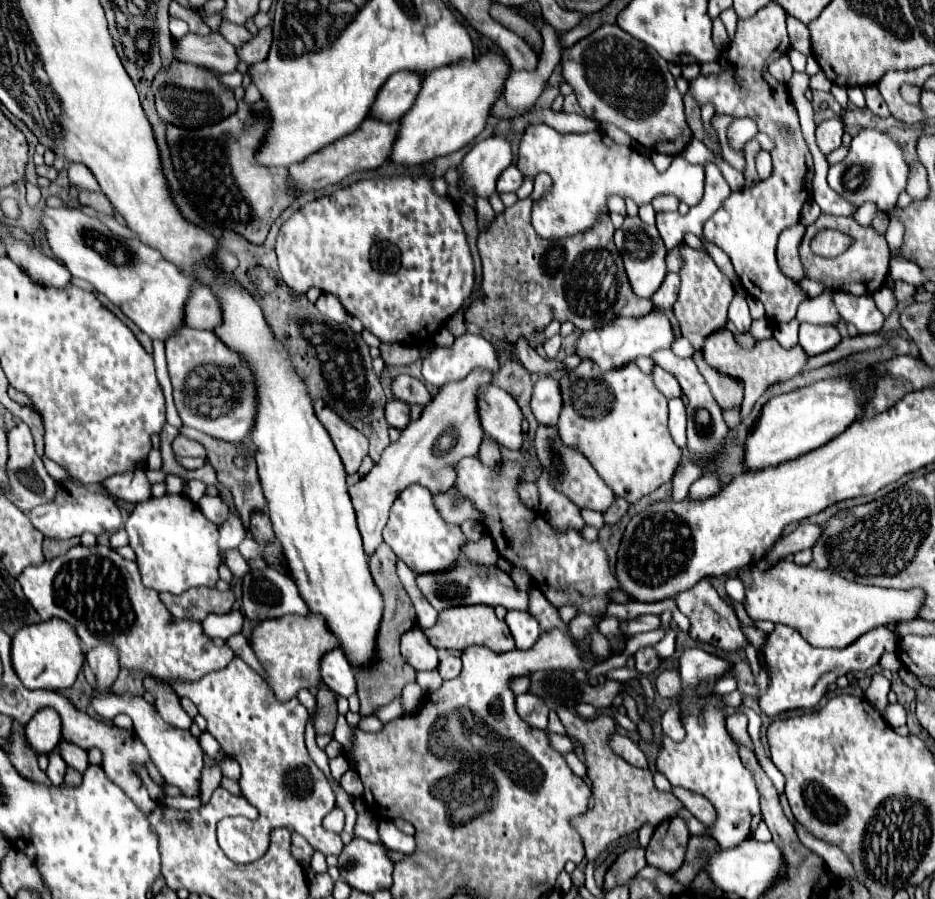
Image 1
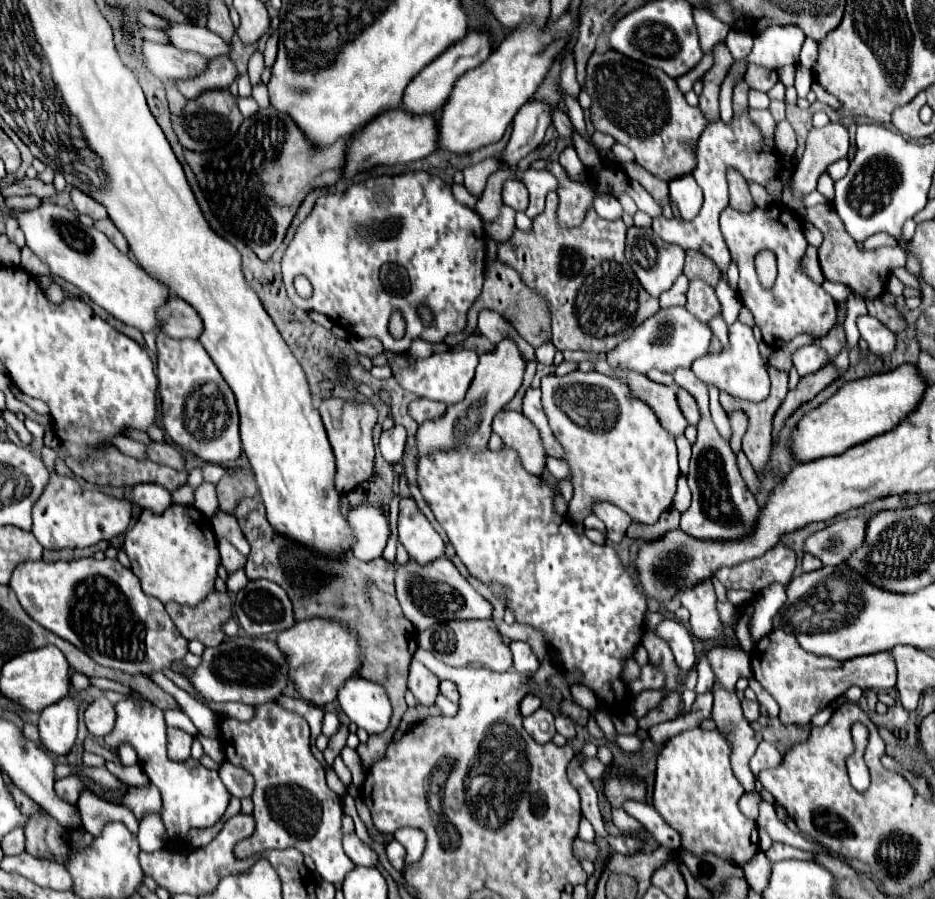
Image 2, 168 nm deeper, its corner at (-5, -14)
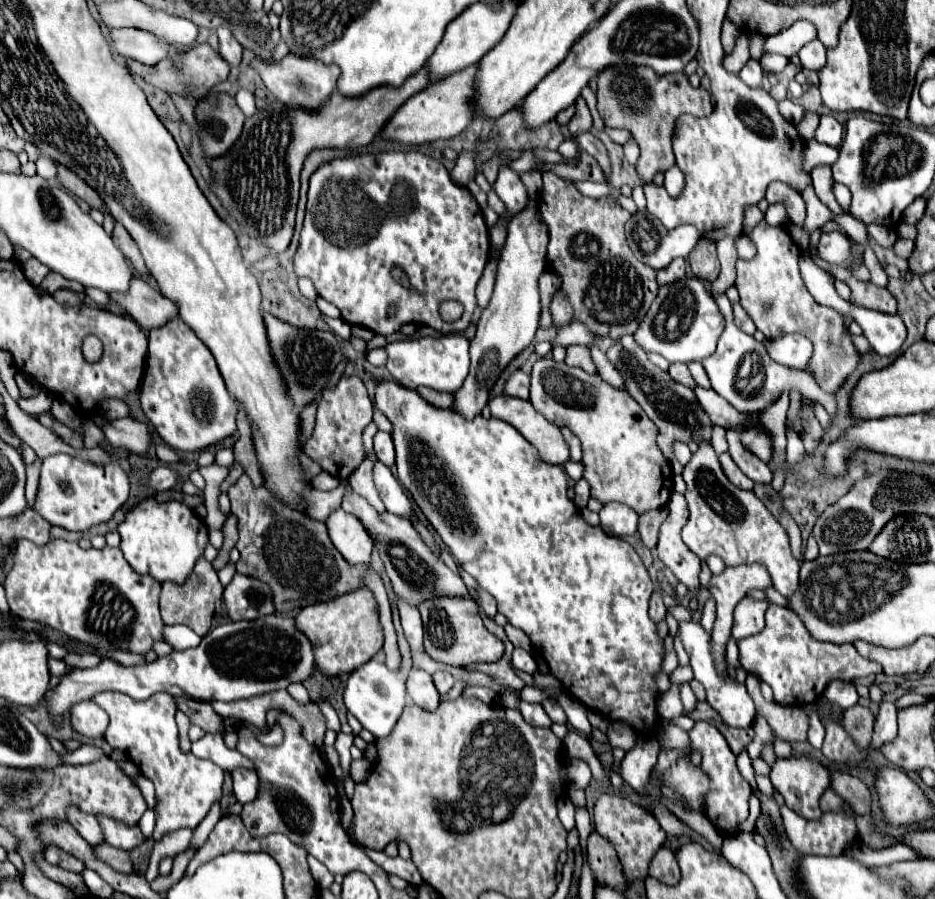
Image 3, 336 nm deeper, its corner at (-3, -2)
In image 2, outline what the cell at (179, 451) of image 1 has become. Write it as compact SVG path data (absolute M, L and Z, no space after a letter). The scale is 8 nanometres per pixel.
M153 444L147 448L147 458L157 462L157 464L165 464L165 466L171 466L179 472L185 472L185 456L183 452L173 446L173 444Z

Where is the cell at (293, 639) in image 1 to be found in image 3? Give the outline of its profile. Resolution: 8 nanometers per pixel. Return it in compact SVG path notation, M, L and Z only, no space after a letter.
M357 588L329 602L305 606L295 618L297 628L315 644L317 670L327 676L353 672L369 662L383 648L383 628L379 622L379 606L369 588Z

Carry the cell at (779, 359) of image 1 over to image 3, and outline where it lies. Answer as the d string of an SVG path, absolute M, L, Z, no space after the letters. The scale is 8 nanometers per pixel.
M727 432L727 440L729 440L729 454L733 458L733 462L739 466L739 470L749 476L753 482L757 484L771 484L773 474L767 468L767 464L763 464L759 458L751 456L741 444L739 444L739 432Z

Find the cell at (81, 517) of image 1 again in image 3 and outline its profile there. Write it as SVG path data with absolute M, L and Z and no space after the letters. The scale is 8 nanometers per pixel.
M55 454L43 460L35 510L53 526L83 532L93 524L111 520L115 510L127 502L129 480L117 462L93 464L69 454Z

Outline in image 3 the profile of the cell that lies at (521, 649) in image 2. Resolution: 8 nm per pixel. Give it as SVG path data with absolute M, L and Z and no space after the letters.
M515 648L515 650L513 650L511 662L513 662L513 666L515 666L517 670L523 670L523 672L527 672L527 674L535 674L535 672L537 672L537 664L535 664L535 660L531 658L531 654L525 652L525 650L521 650L521 648Z

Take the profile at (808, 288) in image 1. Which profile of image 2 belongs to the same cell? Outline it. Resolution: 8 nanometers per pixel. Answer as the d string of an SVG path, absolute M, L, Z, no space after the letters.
M829 280L823 282L823 290L825 290L835 302L841 302L841 300L845 300L845 298L851 294L851 290L849 290L847 286L843 286L843 284L833 284L833 282L829 282Z

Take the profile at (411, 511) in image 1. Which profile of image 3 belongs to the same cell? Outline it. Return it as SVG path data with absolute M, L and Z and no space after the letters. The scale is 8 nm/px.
M381 462L373 464L373 482L381 502L389 512L395 512L397 516L403 516L403 518L413 516L413 508L403 486L397 482L397 478L391 474L391 470L385 464Z

